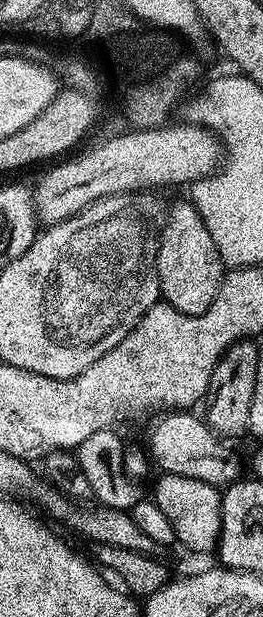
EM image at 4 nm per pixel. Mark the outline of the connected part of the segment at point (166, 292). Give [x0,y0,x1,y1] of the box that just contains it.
[156,201,223,314]

